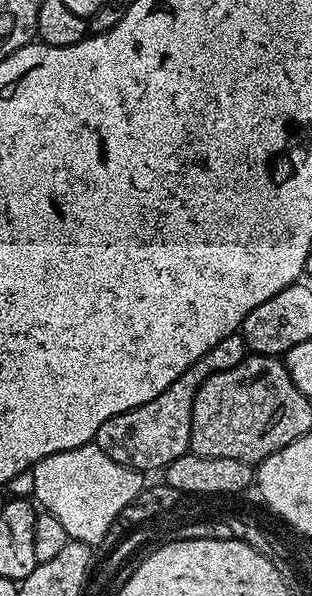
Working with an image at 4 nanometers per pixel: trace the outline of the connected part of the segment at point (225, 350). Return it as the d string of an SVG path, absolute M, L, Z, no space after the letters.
M241 332L220 339L208 355L201 357L180 379L176 379L156 399L144 403L140 407L132 407L132 411L124 411L120 415L112 415L108 423L96 431L93 444L108 455L108 459L116 459L116 463L127 465L130 469L147 471L146 469L165 470L176 459L190 452L190 432L192 431L192 407L198 394L198 389L213 373L228 371L236 367L248 355L246 340Z

